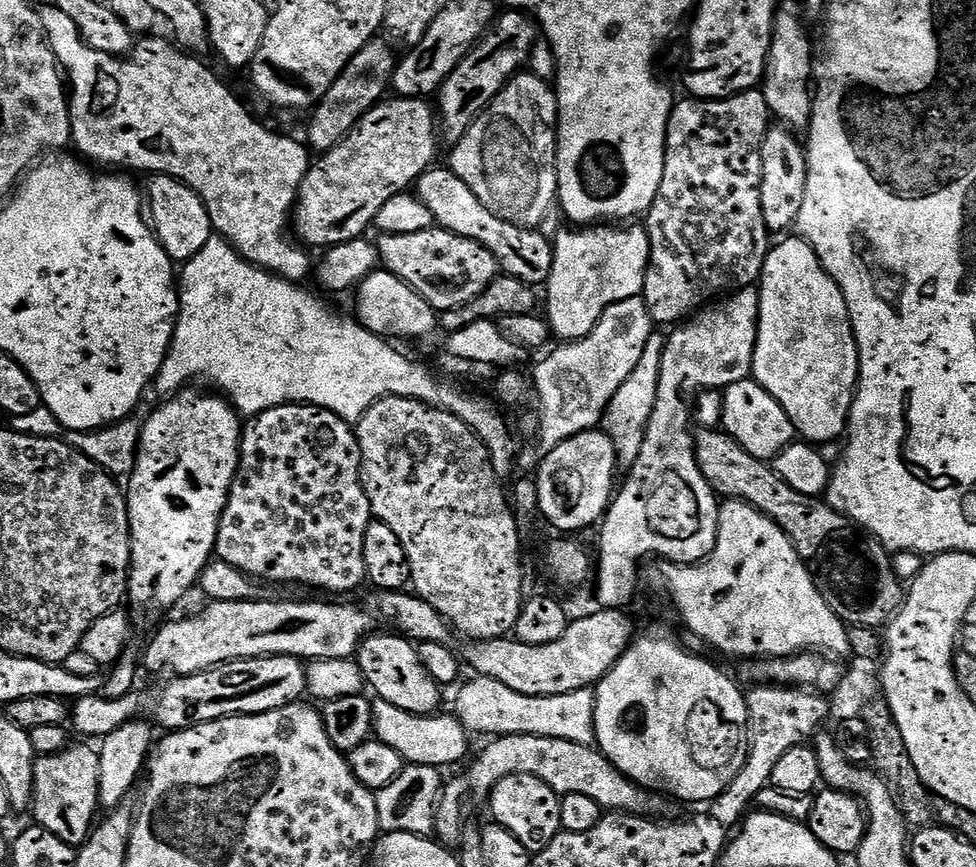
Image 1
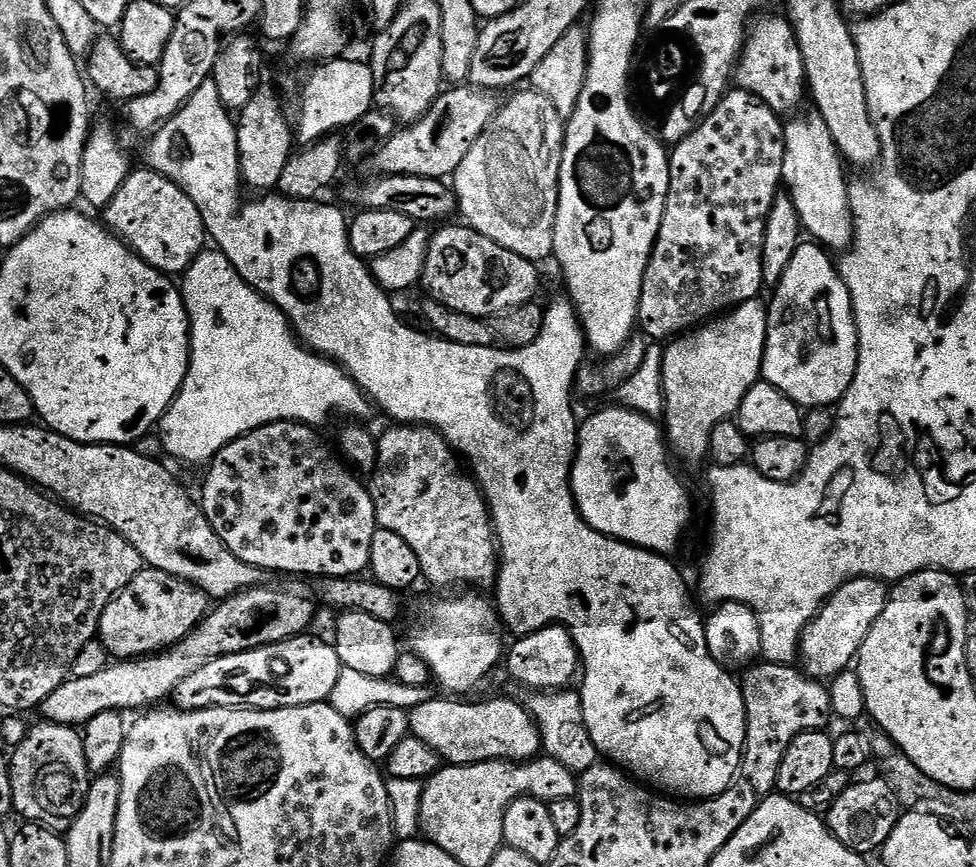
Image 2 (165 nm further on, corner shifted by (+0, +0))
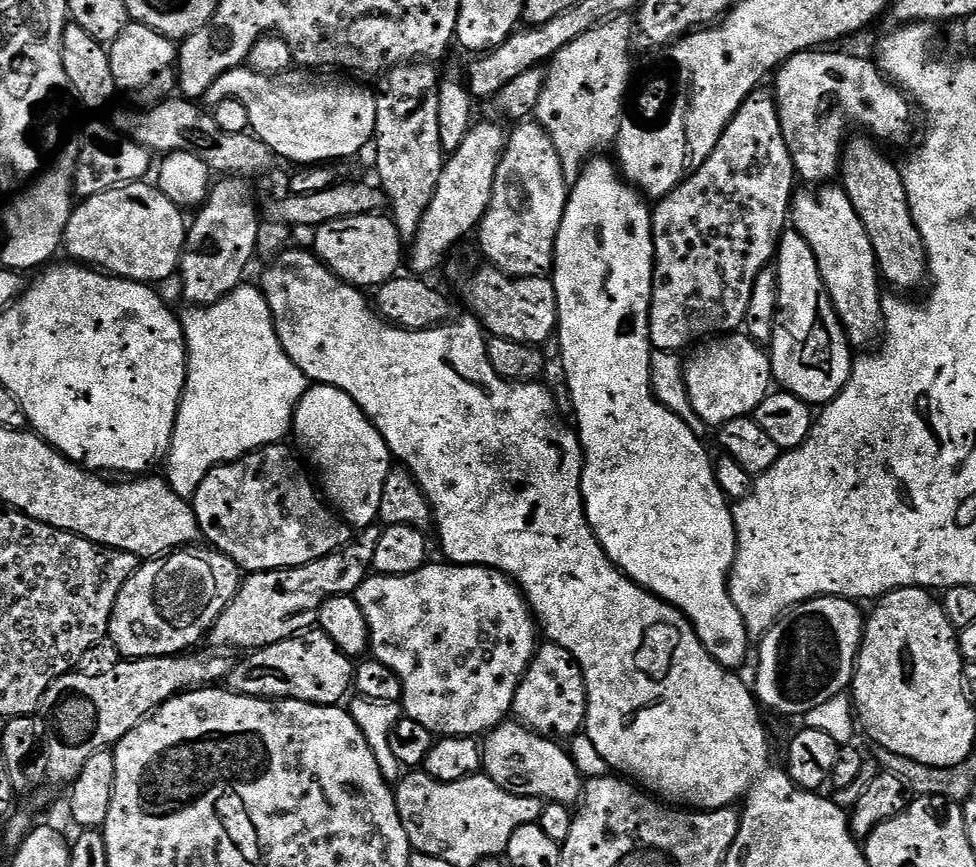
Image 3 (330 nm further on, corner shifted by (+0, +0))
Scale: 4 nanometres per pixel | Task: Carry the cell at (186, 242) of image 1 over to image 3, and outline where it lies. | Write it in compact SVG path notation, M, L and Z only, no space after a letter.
M137 182L123 184L121 188L111 188L102 194L83 197L73 207L70 222L66 222L63 251L69 252L73 261L97 270L103 270L109 276L121 276L123 280L136 280L140 284L159 285L159 280L168 280L177 275L180 259L184 253L184 242L188 239L185 213L155 183Z

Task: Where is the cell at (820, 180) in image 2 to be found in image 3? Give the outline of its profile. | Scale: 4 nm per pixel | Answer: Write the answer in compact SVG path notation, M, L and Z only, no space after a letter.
M816 186L808 190L812 192L797 191L792 198L790 224L810 246L818 262L818 270L832 300L832 311L839 327L841 324L849 342L860 348L856 350L864 350L882 332L882 277L876 267L874 246L870 246L870 234L866 234L866 226L862 226L862 218L858 218L850 198L843 187L828 187L832 186Z

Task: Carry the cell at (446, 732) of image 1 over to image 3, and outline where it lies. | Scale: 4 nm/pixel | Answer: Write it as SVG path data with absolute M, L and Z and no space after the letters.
M509 718L483 737L482 772L515 796L533 796L545 802L572 806L581 799L582 777L571 755L560 748L563 747L557 741L548 740Z

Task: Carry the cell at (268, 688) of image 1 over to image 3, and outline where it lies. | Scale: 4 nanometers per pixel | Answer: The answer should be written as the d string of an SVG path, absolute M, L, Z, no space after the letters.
M309 630L301 635L292 636L277 644L265 648L257 648L244 661L233 663L232 671L226 677L226 684L231 691L241 692L243 696L262 696L270 700L301 700L311 704L330 704L333 706L341 703L343 698L354 684L354 664L324 632Z

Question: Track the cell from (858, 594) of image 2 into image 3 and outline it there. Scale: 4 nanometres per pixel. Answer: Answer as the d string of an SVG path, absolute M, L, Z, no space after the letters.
M816 596L788 609L765 636L759 637L760 657L756 660L754 683L757 701L767 711L769 708L784 716L803 718L810 710L822 706L822 702L830 702L830 698L841 695L851 685L852 674L856 670L856 655L864 638L866 616L863 611L860 613L860 608L857 601L848 600L845 596Z

